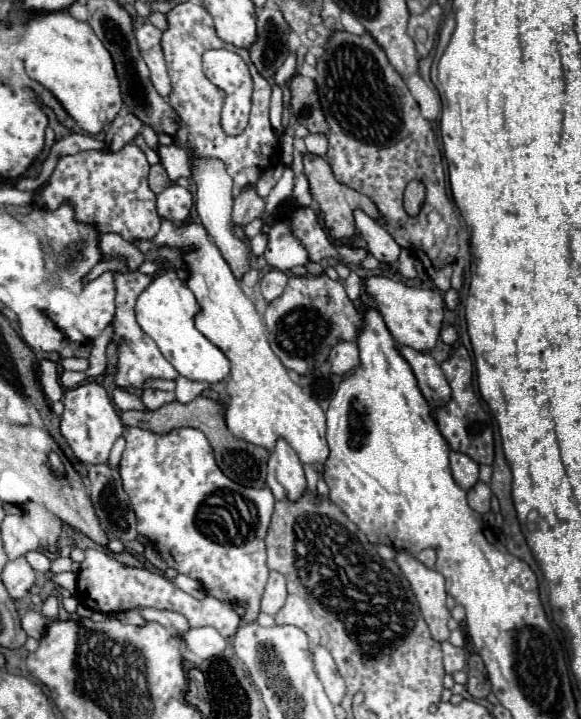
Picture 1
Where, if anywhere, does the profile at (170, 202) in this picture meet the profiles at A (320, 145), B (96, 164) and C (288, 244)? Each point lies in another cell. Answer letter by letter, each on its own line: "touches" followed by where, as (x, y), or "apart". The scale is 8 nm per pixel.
A: apart
B: touches (156, 208)
C: apart

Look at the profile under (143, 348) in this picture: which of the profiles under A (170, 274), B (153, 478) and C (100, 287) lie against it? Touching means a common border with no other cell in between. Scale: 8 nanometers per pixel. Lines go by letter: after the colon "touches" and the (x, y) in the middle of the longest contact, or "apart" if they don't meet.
A: touches (147, 334)
B: apart
C: touches (115, 297)

